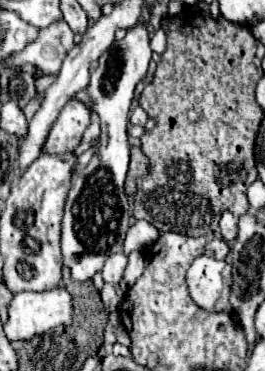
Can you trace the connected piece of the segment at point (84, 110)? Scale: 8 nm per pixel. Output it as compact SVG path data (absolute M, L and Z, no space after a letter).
M68 102L62 108L58 120L54 122L42 152L64 156L66 152L74 152L82 140L84 130L90 126L90 108L82 102Z

